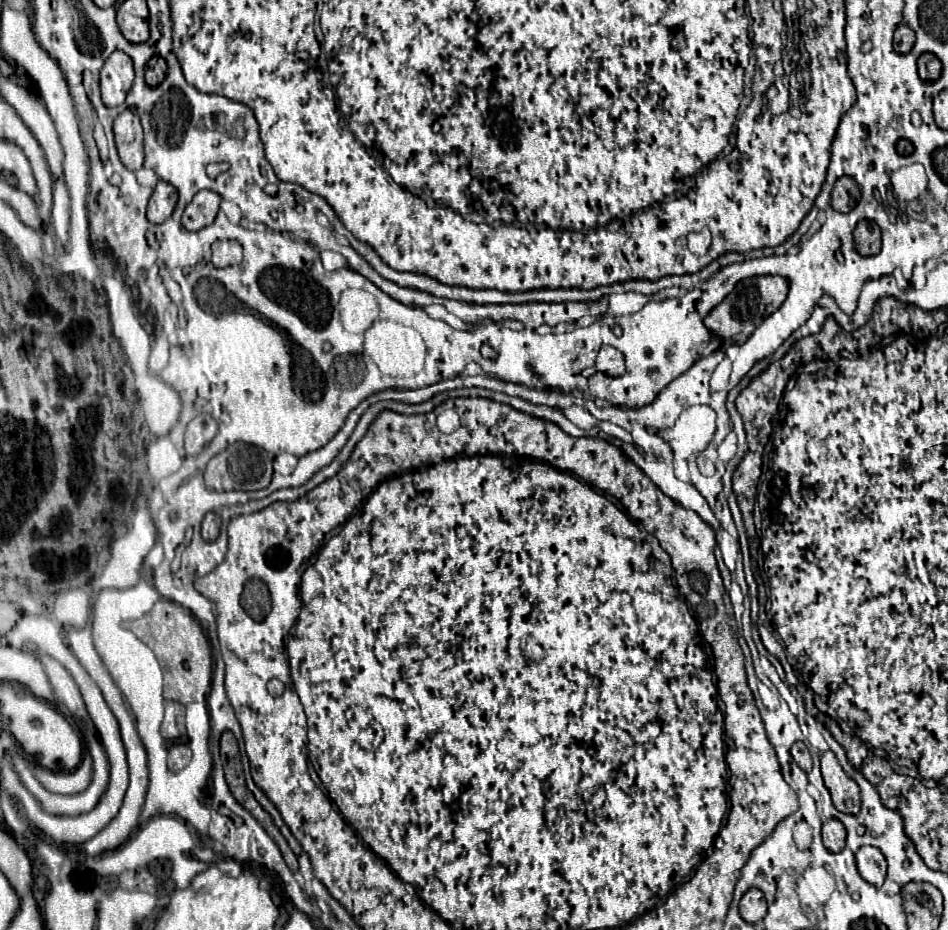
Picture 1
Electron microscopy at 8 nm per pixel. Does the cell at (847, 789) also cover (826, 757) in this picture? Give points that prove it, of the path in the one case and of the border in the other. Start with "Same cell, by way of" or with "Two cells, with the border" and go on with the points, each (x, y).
Same cell, by way of (839, 774)

